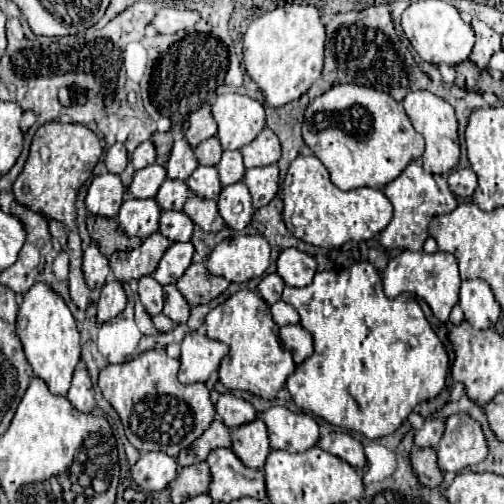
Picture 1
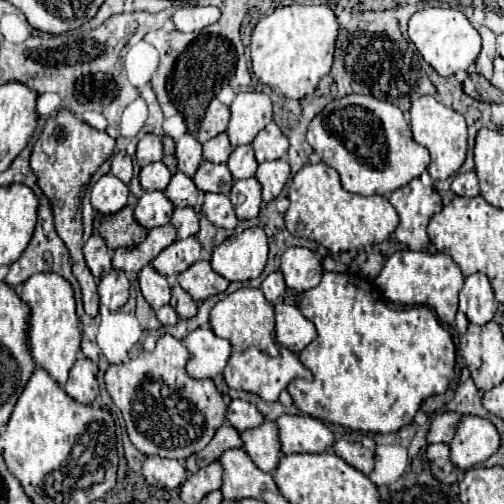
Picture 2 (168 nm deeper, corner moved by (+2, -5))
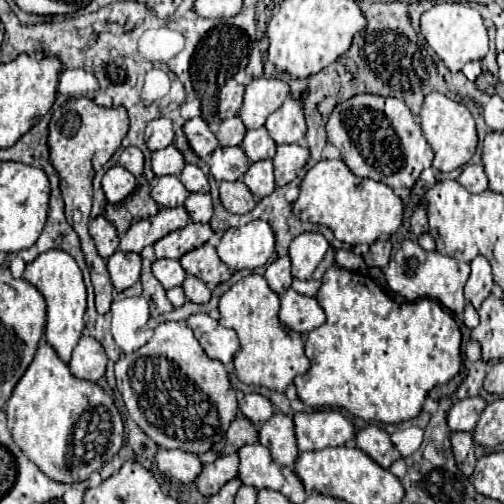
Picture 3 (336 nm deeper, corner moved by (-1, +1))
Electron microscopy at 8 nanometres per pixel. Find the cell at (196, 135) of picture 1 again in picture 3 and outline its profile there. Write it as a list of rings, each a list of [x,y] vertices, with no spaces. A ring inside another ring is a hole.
[[[229,79],[223,87],[221,87],[221,95],[219,95],[219,119],[229,119],[235,117],[241,109],[243,103],[243,93],[245,93],[245,85],[239,85],[235,79]]]

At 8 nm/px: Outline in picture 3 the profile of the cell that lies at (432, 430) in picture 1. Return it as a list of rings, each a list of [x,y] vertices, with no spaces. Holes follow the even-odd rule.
[[[467,397],[457,401],[447,415],[451,431],[473,431],[479,421],[479,413],[483,413],[485,407],[487,401],[483,397]]]

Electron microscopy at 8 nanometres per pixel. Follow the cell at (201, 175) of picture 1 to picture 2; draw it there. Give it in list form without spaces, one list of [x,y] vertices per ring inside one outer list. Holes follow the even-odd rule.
[[[202,163],[194,175],[194,185],[204,193],[222,193],[228,195],[232,189],[232,175],[224,163]]]

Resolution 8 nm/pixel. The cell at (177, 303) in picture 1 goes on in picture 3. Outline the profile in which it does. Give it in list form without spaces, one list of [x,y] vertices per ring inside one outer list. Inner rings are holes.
[[[187,275],[187,279],[183,281],[183,291],[193,303],[207,303],[211,299],[211,289],[193,275]]]

